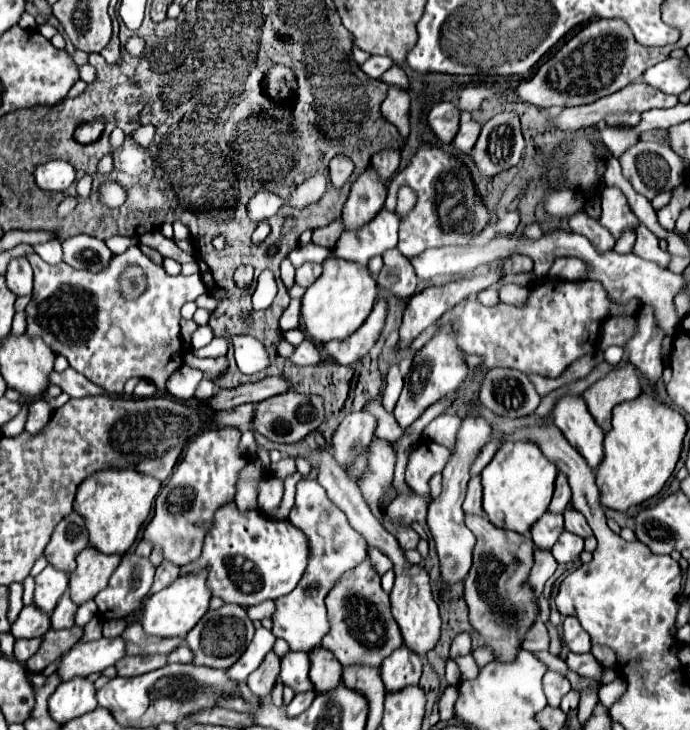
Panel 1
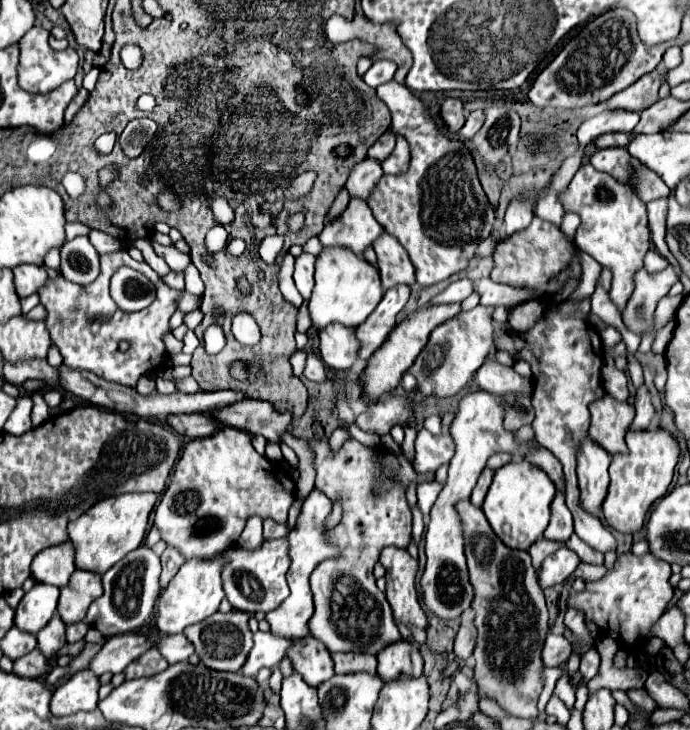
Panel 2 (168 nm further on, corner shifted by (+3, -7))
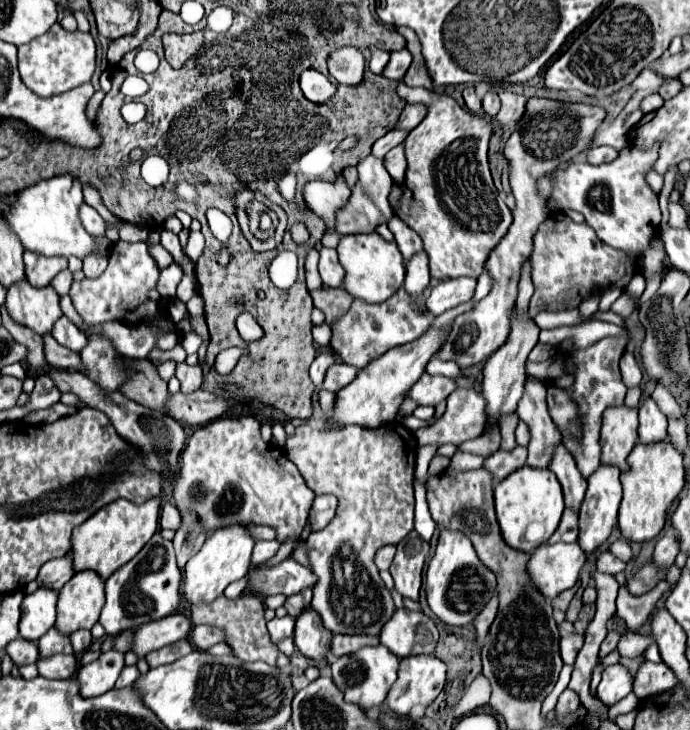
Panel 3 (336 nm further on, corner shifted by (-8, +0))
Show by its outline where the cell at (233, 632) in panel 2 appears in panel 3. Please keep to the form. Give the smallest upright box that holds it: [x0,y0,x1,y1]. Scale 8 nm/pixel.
[192,591,278,665]

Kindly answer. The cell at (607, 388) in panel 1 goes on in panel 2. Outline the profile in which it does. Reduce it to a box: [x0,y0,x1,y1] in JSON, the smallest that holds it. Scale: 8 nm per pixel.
[589,394,635,454]

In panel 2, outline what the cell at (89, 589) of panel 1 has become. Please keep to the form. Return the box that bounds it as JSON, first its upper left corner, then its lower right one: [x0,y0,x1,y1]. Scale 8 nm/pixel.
[57,570,103,624]

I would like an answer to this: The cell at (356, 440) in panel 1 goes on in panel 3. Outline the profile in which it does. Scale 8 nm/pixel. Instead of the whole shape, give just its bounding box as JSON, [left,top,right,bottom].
[408,373,458,405]

